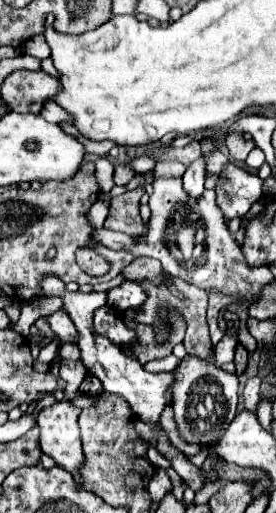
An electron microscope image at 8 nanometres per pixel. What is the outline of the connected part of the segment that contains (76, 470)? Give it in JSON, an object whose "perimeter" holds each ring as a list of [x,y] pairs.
{"perimeter":[[[56,402],[40,412],[38,428],[42,452],[54,458],[60,468],[70,472],[76,488],[82,490],[80,466],[84,464],[84,450],[80,442],[78,416],[80,408],[74,408],[70,402]]]}

